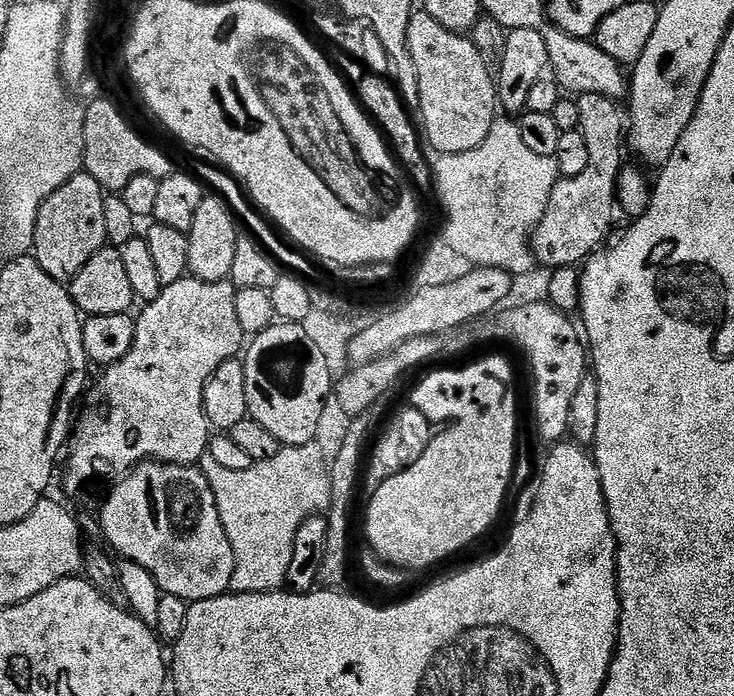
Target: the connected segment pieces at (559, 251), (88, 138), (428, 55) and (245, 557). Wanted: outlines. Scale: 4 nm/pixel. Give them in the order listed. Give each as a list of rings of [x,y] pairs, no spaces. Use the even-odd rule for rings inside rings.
[[[586,94],[579,97],[578,103],[578,130],[590,149],[590,166],[586,166],[582,174],[560,179],[550,194],[550,202],[546,202],[546,214],[542,214],[542,222],[532,232],[532,254],[541,269],[583,265],[605,243],[612,219],[618,216],[616,183],[622,167],[620,147],[623,149],[626,144],[625,113],[617,101],[602,94]]]
[[[98,104],[94,108],[85,107],[82,112],[82,123],[84,126],[84,166],[83,171],[89,172],[93,178],[104,187],[105,193],[120,194],[123,193],[126,182],[130,182],[130,178],[138,178],[139,176],[153,176],[158,181],[165,180],[172,175],[174,165],[167,160],[161,149],[154,146],[145,146],[136,140],[128,128],[124,126],[124,121],[116,116],[115,109],[111,105]]]
[[[422,10],[413,11],[410,18],[408,49],[414,62],[414,70],[418,74],[418,116],[421,116],[419,119],[422,121],[422,132],[427,143],[432,143],[437,148],[435,151],[440,154],[458,154],[474,150],[474,146],[478,146],[482,138],[490,134],[490,126],[498,118],[496,81],[493,73],[488,73],[489,61],[485,60],[471,38],[459,32],[446,30],[446,26],[438,26],[438,22],[434,22],[434,18],[430,18],[430,14]]]
[[[319,443],[293,444],[281,447],[274,458],[266,462],[253,462],[250,470],[226,470],[218,466],[214,458],[205,455],[198,467],[210,482],[226,530],[230,546],[234,550],[234,578],[232,592],[278,592],[287,585],[290,558],[294,550],[294,534],[311,516],[323,513],[332,502],[332,473],[330,460],[319,448]]]

